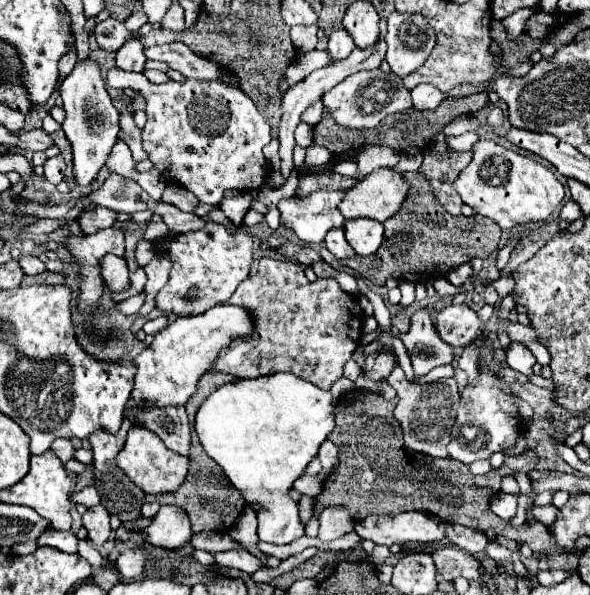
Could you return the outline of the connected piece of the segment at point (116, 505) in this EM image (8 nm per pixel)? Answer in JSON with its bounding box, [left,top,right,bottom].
[88,419,145,521]

